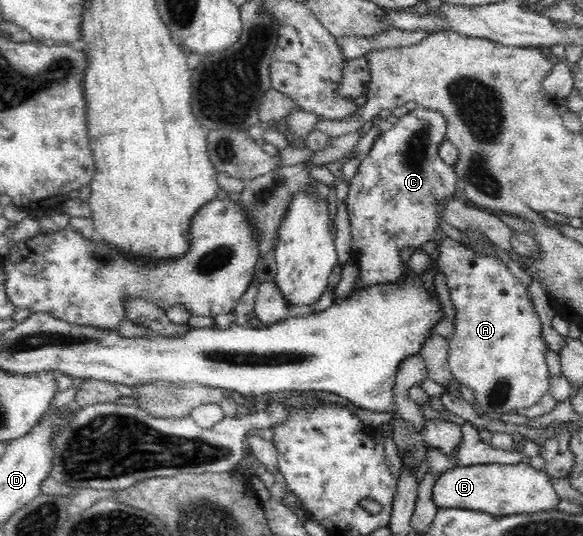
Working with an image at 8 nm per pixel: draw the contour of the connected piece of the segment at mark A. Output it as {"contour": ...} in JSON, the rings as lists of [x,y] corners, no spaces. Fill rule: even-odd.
{"contour":[[[449,237],[443,241],[440,245],[439,257],[437,260],[438,271],[445,274],[447,277],[447,285],[451,292],[451,300],[454,305],[456,319],[453,321],[455,332],[450,337],[450,350],[448,362],[452,377],[456,379],[463,387],[471,387],[476,398],[476,402],[487,412],[487,413],[507,413],[513,411],[513,409],[521,409],[531,407],[535,405],[547,391],[549,391],[549,369],[545,362],[545,353],[547,353],[547,342],[541,336],[541,321],[539,315],[535,310],[533,300],[531,300],[531,293],[529,289],[521,283],[521,280],[515,276],[514,272],[508,268],[508,266],[501,261],[501,258],[497,256],[477,256],[474,251],[469,247],[459,245],[459,242]]]}

